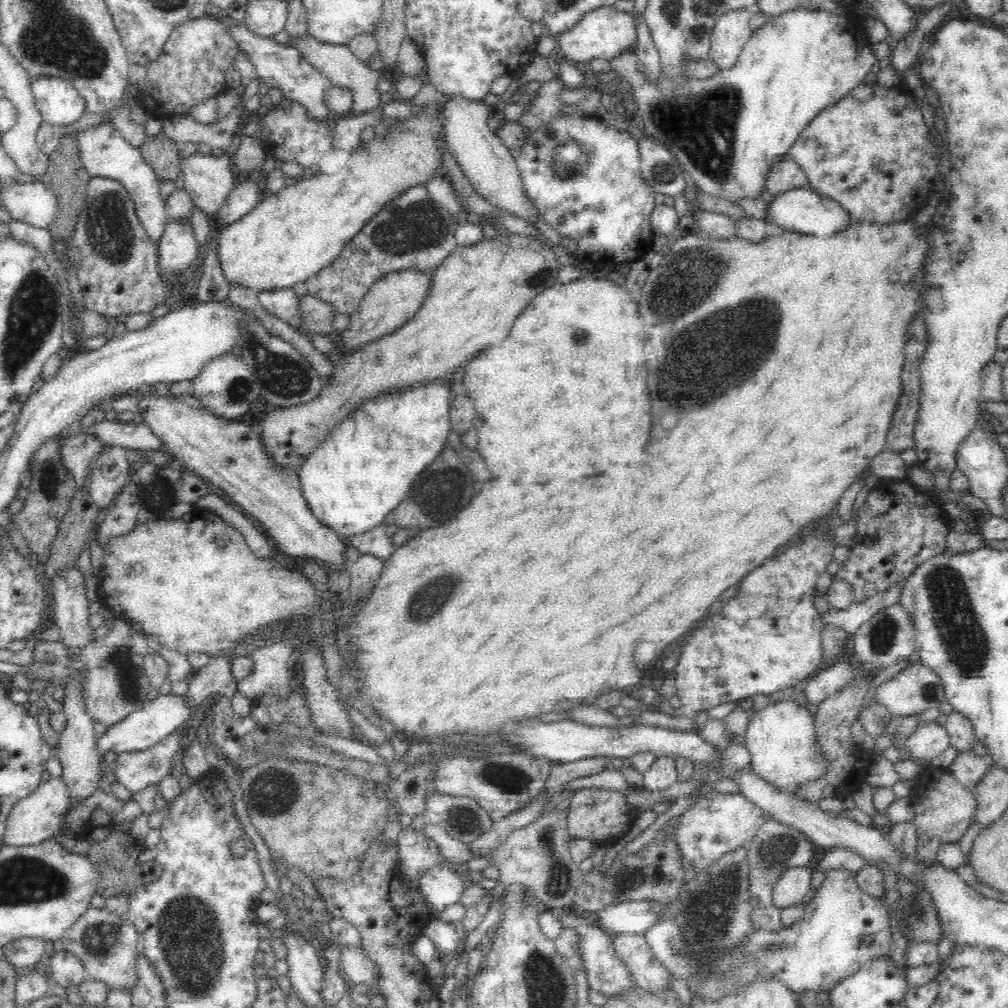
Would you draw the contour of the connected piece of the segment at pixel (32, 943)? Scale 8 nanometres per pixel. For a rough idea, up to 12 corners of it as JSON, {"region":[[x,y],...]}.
{"region":[[27,936],[6,943],[6,959],[17,968],[45,959],[46,940]]}

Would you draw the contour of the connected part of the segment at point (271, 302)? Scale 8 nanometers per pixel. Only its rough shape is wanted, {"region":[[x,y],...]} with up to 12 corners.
{"region":[[292,288],[262,290],[268,313],[297,330],[298,298]]}

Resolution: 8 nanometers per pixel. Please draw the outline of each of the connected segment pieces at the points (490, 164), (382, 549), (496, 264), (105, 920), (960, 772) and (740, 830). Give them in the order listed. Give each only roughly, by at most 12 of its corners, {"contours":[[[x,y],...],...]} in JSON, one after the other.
{"contours":[[[450,95],[446,143],[477,194],[540,218],[515,156],[486,123],[490,106]],[[382,524],[348,538],[361,554],[386,564],[397,547]],[[496,234],[432,272],[418,312],[338,362],[261,437],[300,466],[362,398],[454,373],[502,342],[563,267]],[[90,906],[65,930],[88,978],[134,988],[137,932]],[[973,751],[958,754],[947,771],[968,790],[992,766]],[[711,793],[677,818],[682,866],[749,846],[765,823],[740,794]]]}

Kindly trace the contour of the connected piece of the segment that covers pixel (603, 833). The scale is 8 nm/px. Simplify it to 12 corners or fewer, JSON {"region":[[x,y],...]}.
{"region":[[587,787],[571,798],[572,839],[621,835],[639,812],[623,790]]}

